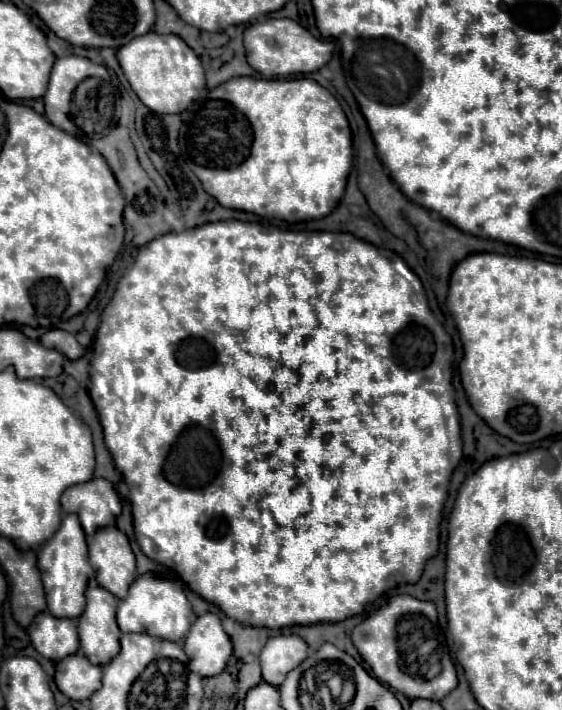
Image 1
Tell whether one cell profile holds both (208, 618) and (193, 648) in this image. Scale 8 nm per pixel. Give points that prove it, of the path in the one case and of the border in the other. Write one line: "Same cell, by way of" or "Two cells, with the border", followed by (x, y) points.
Same cell, by way of (194, 633)

